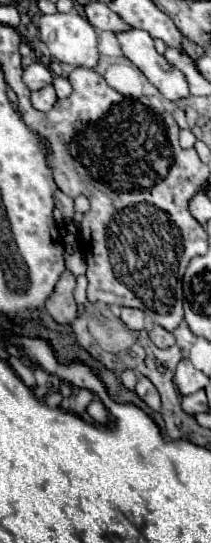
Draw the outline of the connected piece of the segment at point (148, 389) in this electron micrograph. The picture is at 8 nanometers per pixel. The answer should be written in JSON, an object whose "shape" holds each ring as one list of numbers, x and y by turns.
{"shape":[[140,377,140,379,138,379,136,393,138,393,138,397,140,397,152,411,160,411,160,395,158,395,156,387,154,387,146,377]]}

